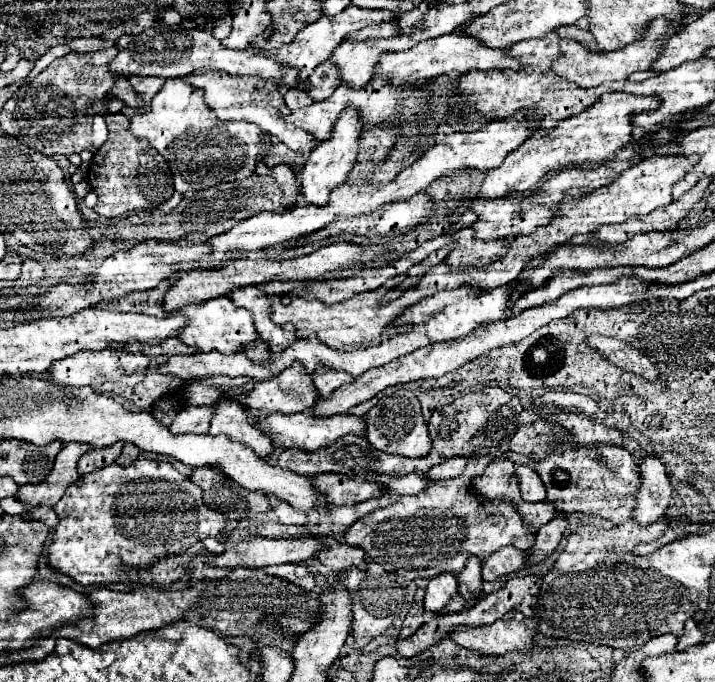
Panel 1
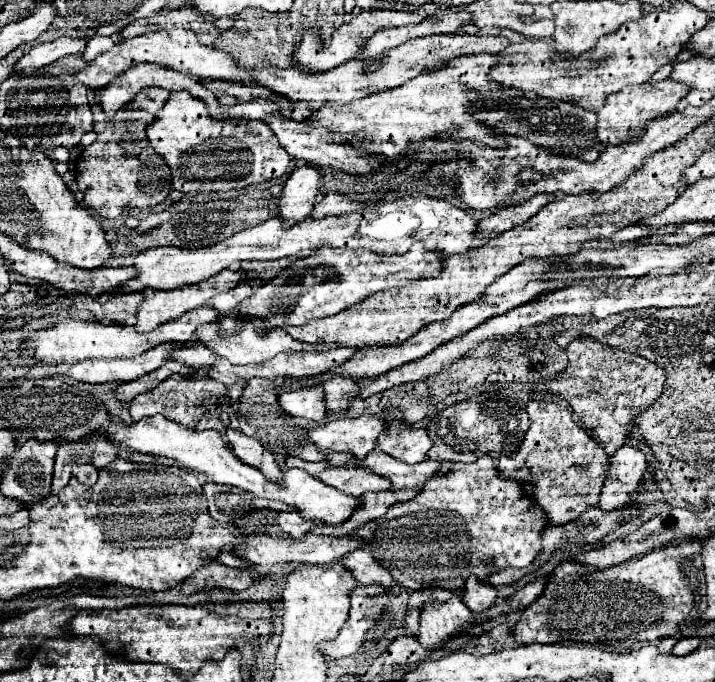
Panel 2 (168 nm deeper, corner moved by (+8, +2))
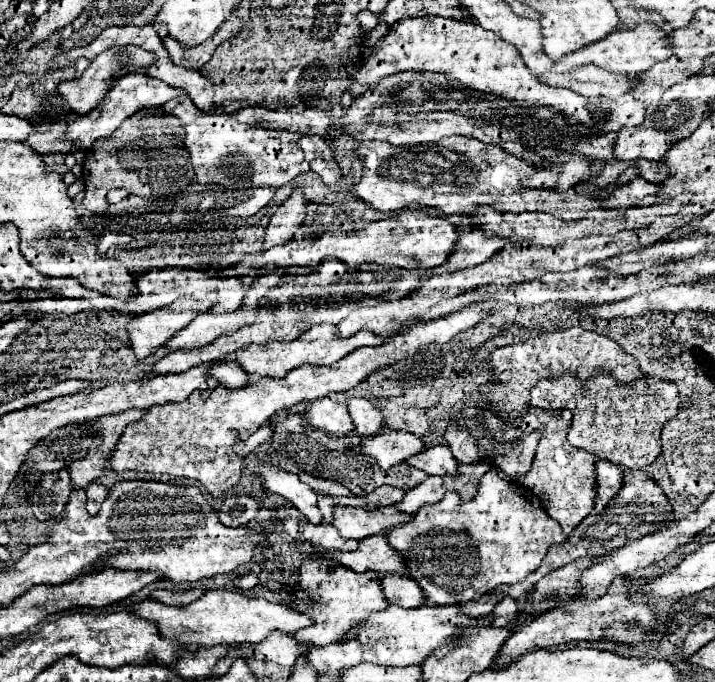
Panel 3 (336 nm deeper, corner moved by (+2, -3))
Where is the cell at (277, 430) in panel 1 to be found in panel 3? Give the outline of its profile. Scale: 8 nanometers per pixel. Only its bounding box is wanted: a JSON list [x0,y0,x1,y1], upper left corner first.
[361,429,425,469]

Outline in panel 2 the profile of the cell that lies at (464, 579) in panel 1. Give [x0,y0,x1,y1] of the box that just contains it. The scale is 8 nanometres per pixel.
[463,576,497,614]

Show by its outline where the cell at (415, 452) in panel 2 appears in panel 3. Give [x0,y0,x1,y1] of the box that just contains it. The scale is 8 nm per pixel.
[407,445,459,477]

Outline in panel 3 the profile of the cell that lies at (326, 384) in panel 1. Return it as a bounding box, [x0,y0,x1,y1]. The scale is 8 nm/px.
[347,397,387,437]

